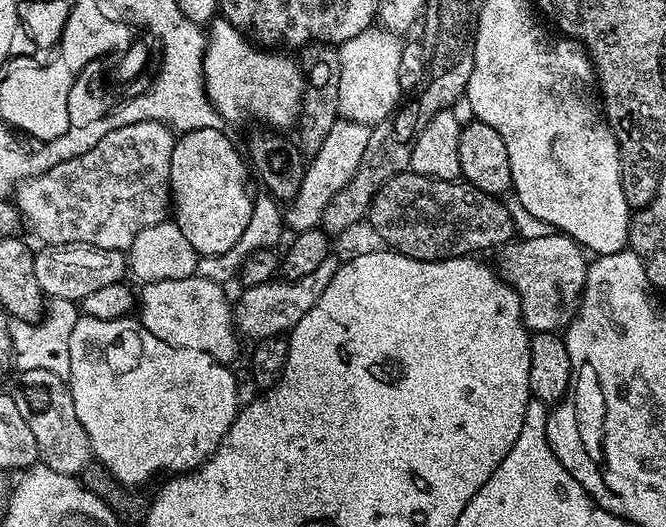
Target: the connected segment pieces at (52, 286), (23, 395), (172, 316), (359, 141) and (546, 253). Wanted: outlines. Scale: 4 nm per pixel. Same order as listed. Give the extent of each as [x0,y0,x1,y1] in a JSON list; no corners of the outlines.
[[32,242,126,302],[14,370,93,476],[138,275,236,366],[283,118,371,233],[502,234,590,333]]

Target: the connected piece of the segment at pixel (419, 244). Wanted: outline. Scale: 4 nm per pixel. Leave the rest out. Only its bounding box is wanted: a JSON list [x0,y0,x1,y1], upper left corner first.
[366,170,516,260]

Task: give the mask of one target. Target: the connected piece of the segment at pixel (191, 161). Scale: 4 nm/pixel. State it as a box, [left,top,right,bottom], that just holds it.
[170,128,254,257]

